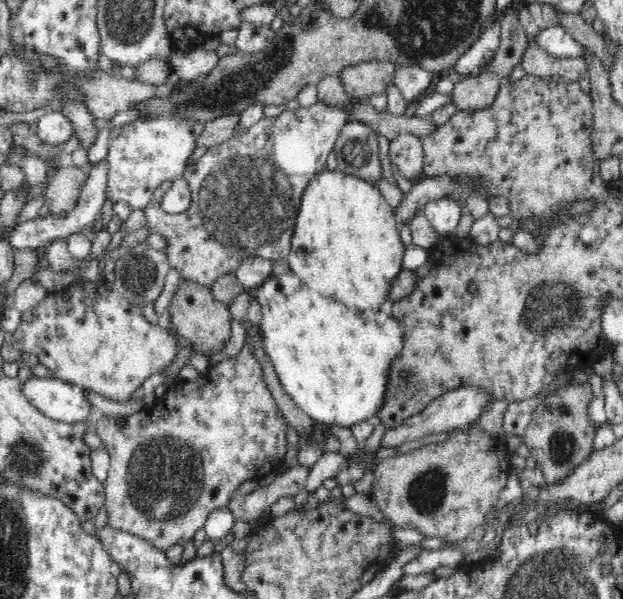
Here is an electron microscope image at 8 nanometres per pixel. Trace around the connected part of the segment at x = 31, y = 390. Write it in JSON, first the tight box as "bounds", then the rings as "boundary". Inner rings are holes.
{"bounds":[22,376,97,422],"boundary":[[[32,376],[22,385],[22,390],[33,407],[58,422],[83,422],[97,414],[80,384]]]}

